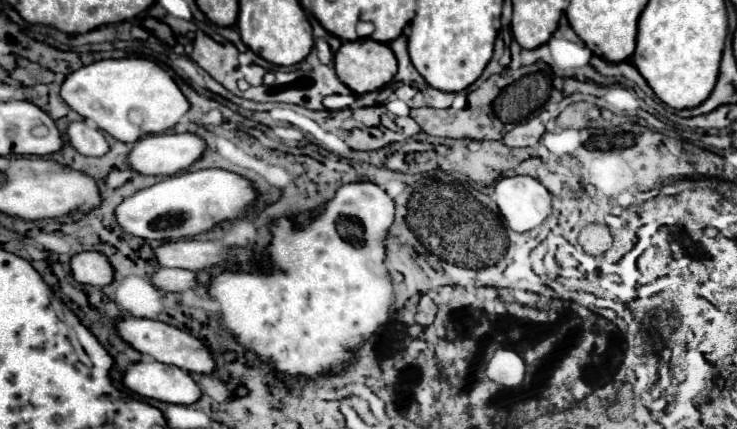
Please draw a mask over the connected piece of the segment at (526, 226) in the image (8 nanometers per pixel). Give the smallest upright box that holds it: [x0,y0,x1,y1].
[493,175,551,233]

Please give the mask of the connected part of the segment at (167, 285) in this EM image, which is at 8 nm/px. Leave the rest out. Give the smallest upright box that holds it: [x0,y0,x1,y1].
[153,269,197,291]

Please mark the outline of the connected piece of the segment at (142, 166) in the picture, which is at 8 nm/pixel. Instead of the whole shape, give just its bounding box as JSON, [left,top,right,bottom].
[129,133,207,177]

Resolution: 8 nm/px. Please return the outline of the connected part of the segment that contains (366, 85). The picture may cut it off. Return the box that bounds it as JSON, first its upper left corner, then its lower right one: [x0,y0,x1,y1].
[335,37,397,95]

